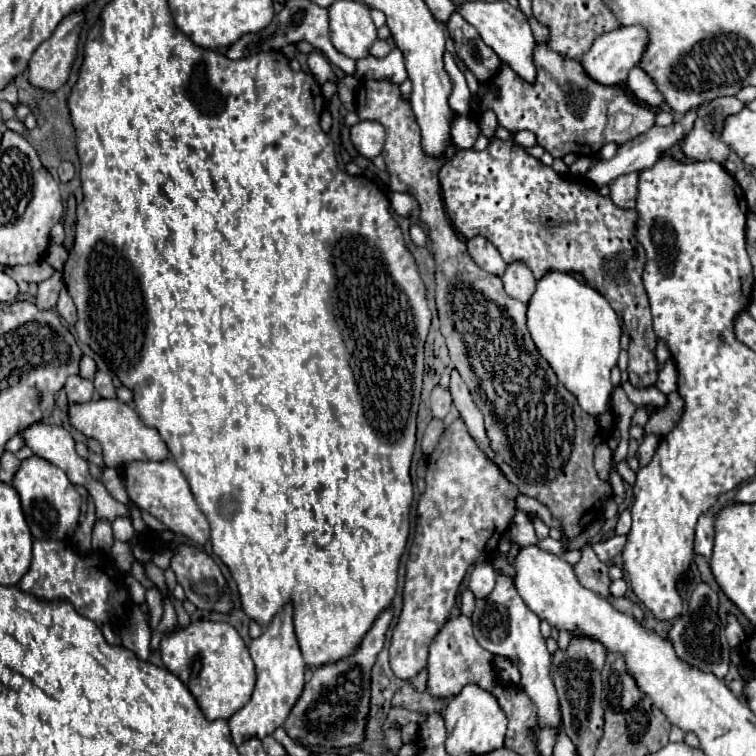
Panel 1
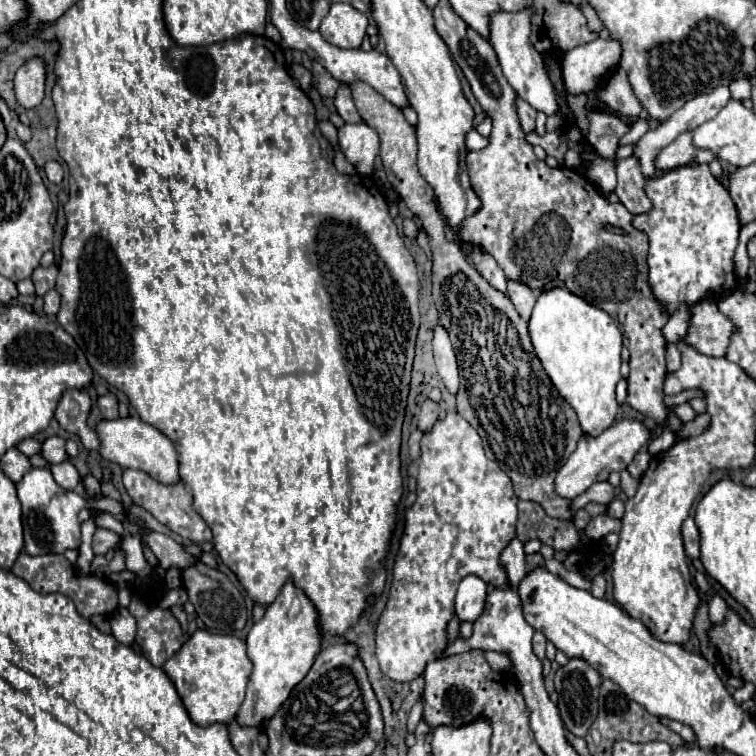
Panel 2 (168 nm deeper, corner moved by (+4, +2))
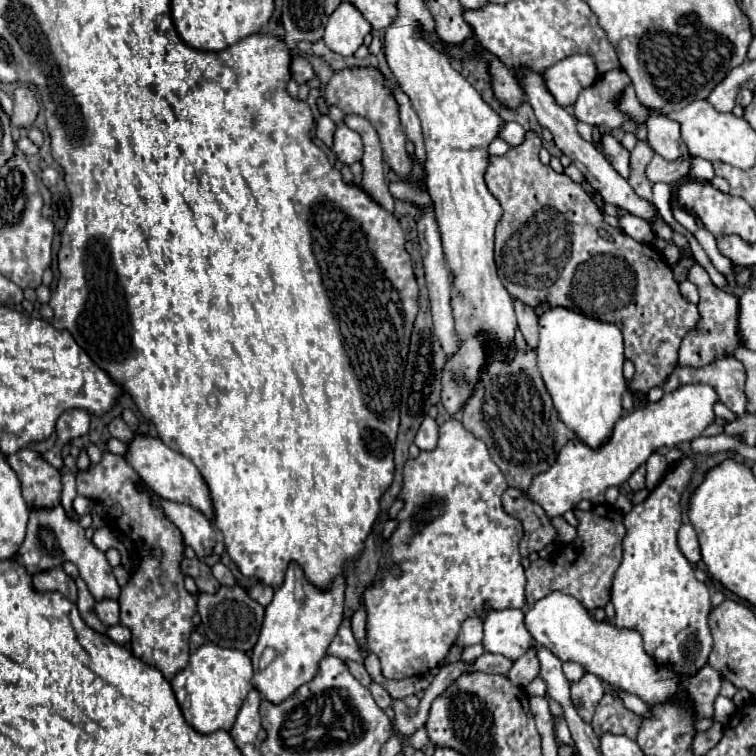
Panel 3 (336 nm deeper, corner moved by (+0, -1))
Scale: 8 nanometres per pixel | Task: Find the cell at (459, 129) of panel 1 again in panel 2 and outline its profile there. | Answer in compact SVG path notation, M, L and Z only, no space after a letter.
M472 130L472 132L468 134L468 138L466 138L466 146L468 146L470 150L482 150L482 148L488 146L488 138L484 138L484 136L480 136L476 130Z

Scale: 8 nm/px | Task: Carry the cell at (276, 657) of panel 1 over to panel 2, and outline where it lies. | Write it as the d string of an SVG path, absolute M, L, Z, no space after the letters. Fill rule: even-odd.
M286 582L278 598L266 608L264 618L252 626L246 646L254 670L246 688L246 698L236 716L240 724L260 726L264 718L274 716L276 708L280 708L280 704L290 696L292 688L308 674L322 646L322 630L318 626L318 618L318 610L310 602L310 598L292 582ZM296 598L300 600L300 610L294 614L292 602Z

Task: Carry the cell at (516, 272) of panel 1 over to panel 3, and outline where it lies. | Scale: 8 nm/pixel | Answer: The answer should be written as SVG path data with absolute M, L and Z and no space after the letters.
M518 299L514 301L514 309L516 309L516 319L518 319L518 327L528 343L528 347L536 347L538 345L538 315L532 307L528 307L526 303L520 303Z

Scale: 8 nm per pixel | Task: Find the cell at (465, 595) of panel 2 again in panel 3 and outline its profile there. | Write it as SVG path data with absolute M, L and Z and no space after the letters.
M472 615L462 623L462 629L460 629L456 643L460 647L466 647L466 645L480 643L480 641L482 641L482 619L478 615Z

